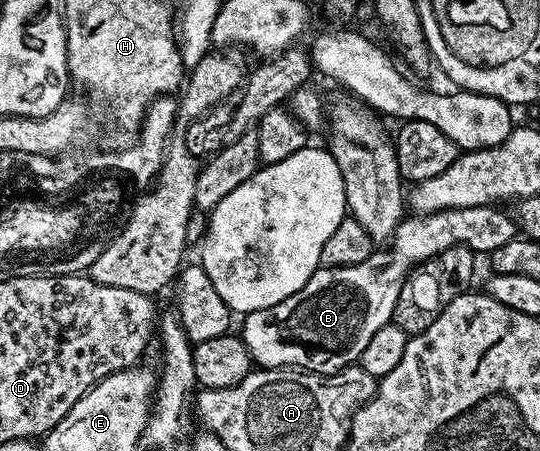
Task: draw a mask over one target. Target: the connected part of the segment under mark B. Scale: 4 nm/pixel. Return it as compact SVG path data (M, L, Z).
M483 204L469 208L447 208L429 216L412 214L401 220L387 247L373 251L372 256L366 258L366 262L358 262L345 268L317 268L316 273L306 282L306 286L290 294L290 298L269 308L247 313L243 317L242 339L246 350L252 355L253 365L281 370L295 366L305 372L314 372L317 376L332 376L343 368L352 367L359 361L362 350L366 350L370 338L374 338L374 334L378 334L382 326L392 323L398 294L413 269L442 250L450 250L450 246L461 244L471 252L490 254L498 250L498 246L506 246L506 242L517 239L517 221L511 215L508 217L500 208L503 207Z

